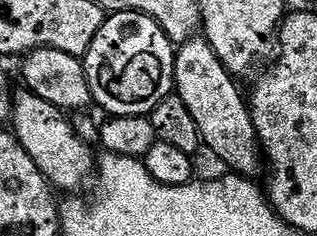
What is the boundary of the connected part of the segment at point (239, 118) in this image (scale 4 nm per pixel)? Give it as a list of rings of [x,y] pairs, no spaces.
[[[205,39],[195,40],[182,42],[175,50],[174,92],[177,97],[179,93],[180,103],[187,108],[186,116],[197,123],[200,133],[209,138],[206,148],[219,152],[236,174],[251,175],[255,169],[251,160],[255,157],[255,149],[257,153],[257,137],[252,132],[253,117],[248,102],[247,105],[243,102],[228,66],[211,50],[210,43]]]

